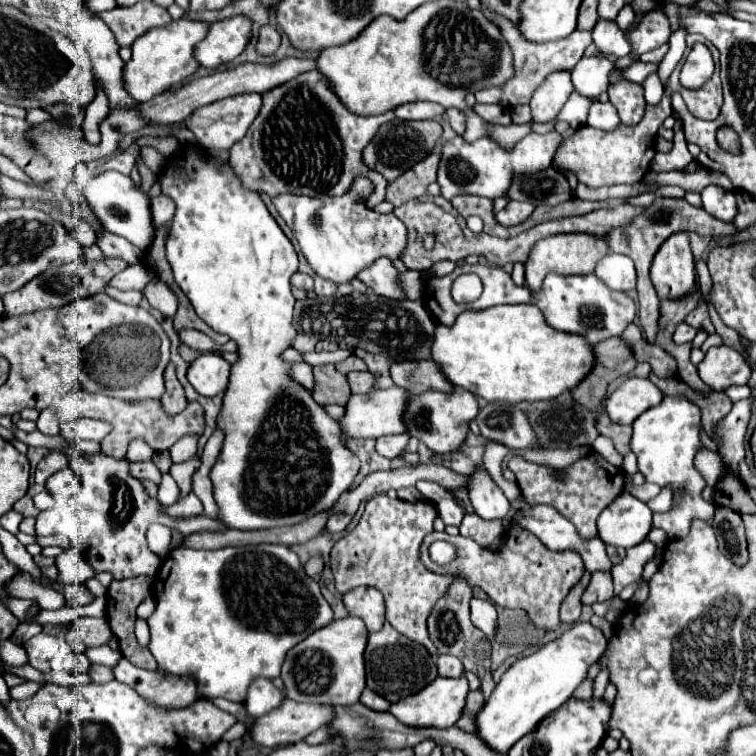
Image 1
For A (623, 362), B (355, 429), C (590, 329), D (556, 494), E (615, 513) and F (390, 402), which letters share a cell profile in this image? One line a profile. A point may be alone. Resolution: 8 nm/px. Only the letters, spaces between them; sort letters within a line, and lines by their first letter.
A
B F
C
D
E

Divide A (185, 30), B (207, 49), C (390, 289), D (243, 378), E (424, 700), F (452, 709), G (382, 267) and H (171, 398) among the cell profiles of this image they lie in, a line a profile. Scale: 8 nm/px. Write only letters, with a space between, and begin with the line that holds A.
A
B
C G
D
E F
H

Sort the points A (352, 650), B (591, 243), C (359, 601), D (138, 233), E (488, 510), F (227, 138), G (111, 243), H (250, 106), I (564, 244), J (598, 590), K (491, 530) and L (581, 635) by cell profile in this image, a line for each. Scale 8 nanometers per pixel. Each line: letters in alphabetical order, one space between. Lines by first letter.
A
B I
C
D
E
F H
G
J
K
L

